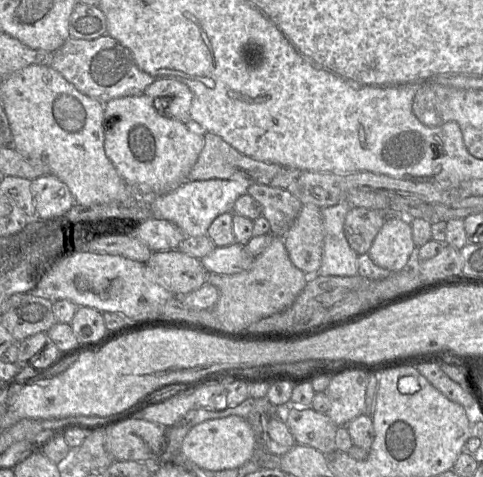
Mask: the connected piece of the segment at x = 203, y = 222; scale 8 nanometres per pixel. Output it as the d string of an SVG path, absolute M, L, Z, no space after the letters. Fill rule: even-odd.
M243 177L187 181L170 193L156 197L142 197L142 199L143 202L149 204L151 217L174 224L185 237L200 237L206 235L215 218L232 212L235 201L240 196L247 194L250 185L252 185L252 181Z

